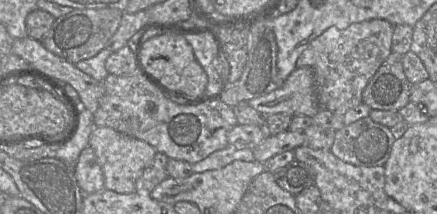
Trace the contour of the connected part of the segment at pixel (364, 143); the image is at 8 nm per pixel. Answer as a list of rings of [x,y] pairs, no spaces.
[[[366,117],[336,131],[330,151],[338,159],[356,166],[384,167],[395,140],[390,128]]]

